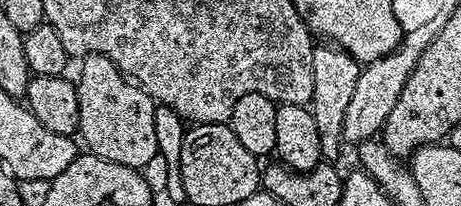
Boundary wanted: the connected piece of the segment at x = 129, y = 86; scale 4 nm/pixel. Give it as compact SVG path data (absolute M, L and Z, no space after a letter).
M85 56L80 80L75 81L80 115L79 139L93 156L143 170L150 158L157 156L158 141L154 134L157 105L139 84L128 79L114 62L105 56Z

